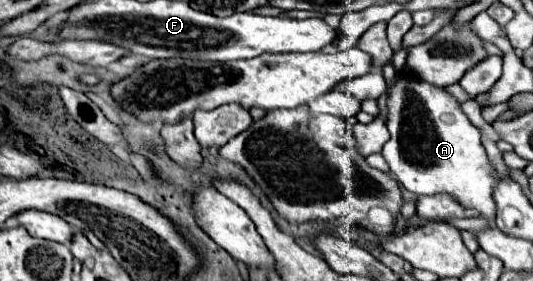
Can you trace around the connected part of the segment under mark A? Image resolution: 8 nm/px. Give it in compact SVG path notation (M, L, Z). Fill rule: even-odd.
M399 71L389 87L387 95L387 129L391 139L383 147L383 157L389 163L393 177L411 193L415 195L435 195L435 193L449 193L453 195L463 207L477 209L487 221L495 217L495 201L493 201L493 187L497 183L497 175L491 171L491 163L487 153L481 145L481 133L477 127L471 125L467 115L461 111L461 105L453 95L445 89L439 89L431 83L419 81L407 71Z

